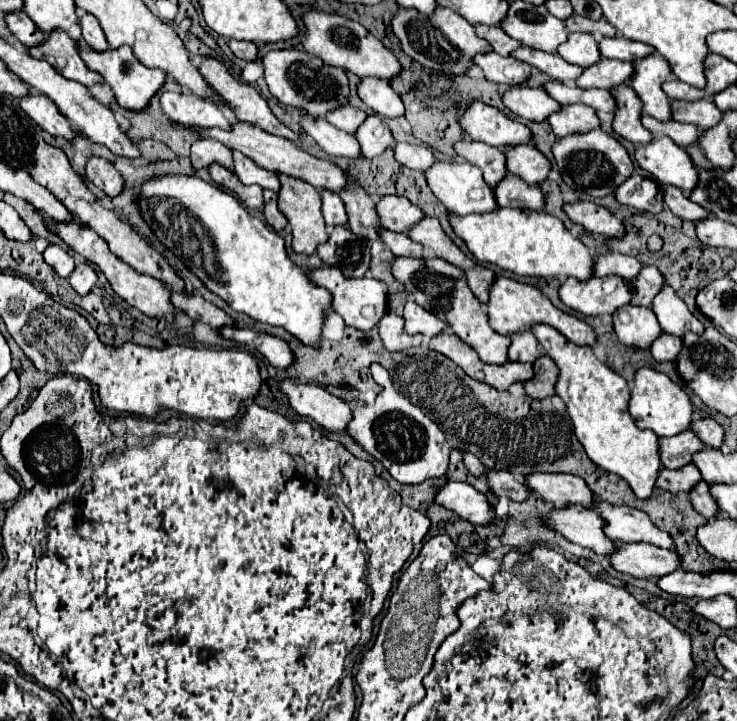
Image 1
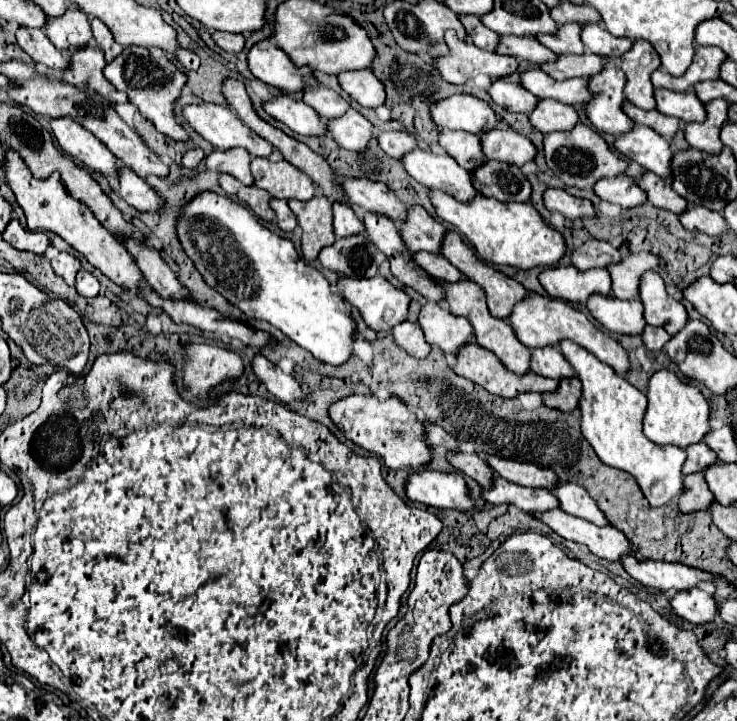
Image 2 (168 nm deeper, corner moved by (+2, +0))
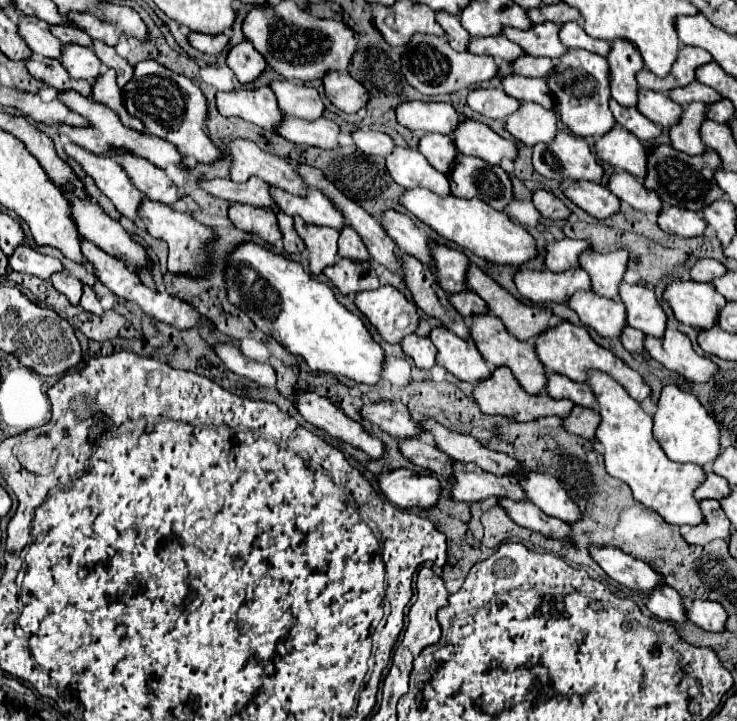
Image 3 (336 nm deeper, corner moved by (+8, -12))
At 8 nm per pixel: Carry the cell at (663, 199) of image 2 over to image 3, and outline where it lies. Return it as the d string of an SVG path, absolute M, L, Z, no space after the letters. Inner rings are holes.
M615 172L609 180L609 190L619 200L645 214L659 214L663 210L663 202L657 192L647 190L635 176L629 176L629 172Z

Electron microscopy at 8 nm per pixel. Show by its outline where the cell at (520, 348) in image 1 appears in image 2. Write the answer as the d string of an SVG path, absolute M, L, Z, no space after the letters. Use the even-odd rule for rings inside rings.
M535 348L533 358L531 358L531 370L539 376L553 378L553 380L563 380L563 378L573 378L575 370L571 364L565 360L561 350L555 348Z

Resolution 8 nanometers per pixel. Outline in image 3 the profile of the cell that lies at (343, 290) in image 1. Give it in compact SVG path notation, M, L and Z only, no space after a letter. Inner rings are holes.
M393 286L359 292L355 296L355 306L389 344L399 344L407 334L415 332L419 322L415 304Z

